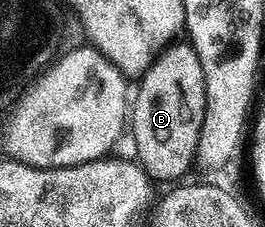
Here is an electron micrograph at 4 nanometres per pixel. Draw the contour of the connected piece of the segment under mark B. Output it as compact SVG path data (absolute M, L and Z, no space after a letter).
M173 41L156 52L150 67L140 76L137 96L134 94L131 99L131 135L133 131L136 162L150 179L162 179L169 184L184 180L189 165L197 159L197 142L207 105L203 65L199 65L192 43L179 42Z

